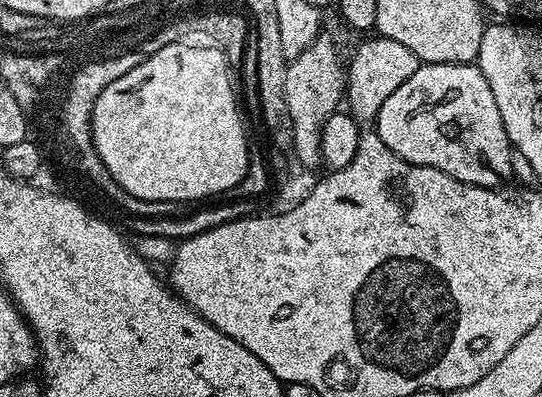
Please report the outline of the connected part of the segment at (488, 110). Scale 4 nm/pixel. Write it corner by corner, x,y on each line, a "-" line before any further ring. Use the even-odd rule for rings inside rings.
473,63
468,65
422,64
401,87
397,88
394,93
391,93
391,95
385,99
385,103
381,105
375,120
375,131
380,135
380,138
387,143
387,147
395,151
404,161
413,162
421,166
435,167
436,170
443,171
445,174
451,175
452,178
459,179
460,182
465,182
468,185
498,188
504,182
502,179
512,174
513,149
510,145
508,135
506,135
506,131
504,131
501,115
499,115
499,108
497,108
487,79
484,77
480,68

